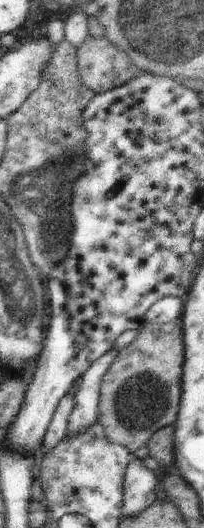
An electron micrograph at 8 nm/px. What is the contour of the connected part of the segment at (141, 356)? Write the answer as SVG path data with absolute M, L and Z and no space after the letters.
M181 318L160 325L144 323L134 341L118 351L115 360L101 377L99 389L99 421L105 429L108 440L125 445L132 453L149 443L151 437L162 428L176 421L178 405L182 395L182 372L184 363L184 342Z

